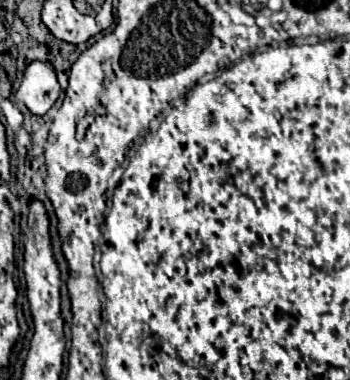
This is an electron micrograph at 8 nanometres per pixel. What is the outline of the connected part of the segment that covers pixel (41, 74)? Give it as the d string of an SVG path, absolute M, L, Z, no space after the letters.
M34 61L26 67L22 83L16 91L16 101L24 105L32 115L44 115L56 103L60 85L50 63Z

